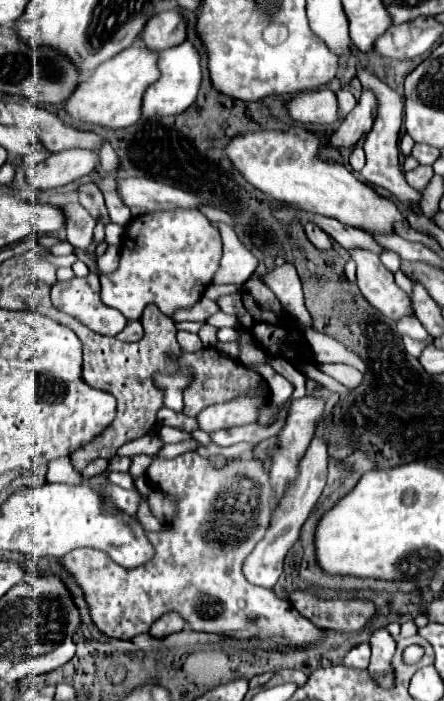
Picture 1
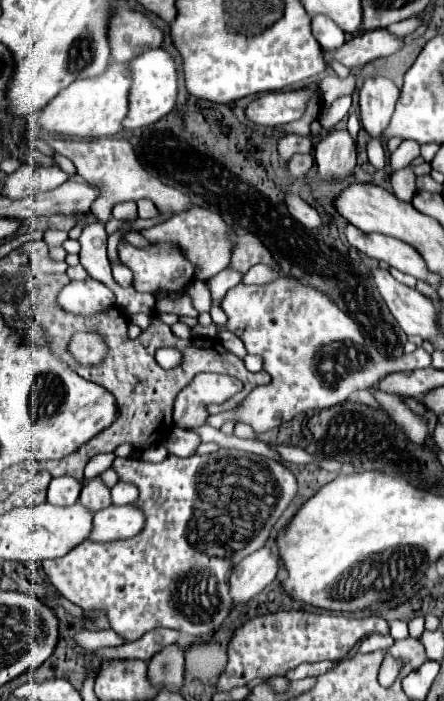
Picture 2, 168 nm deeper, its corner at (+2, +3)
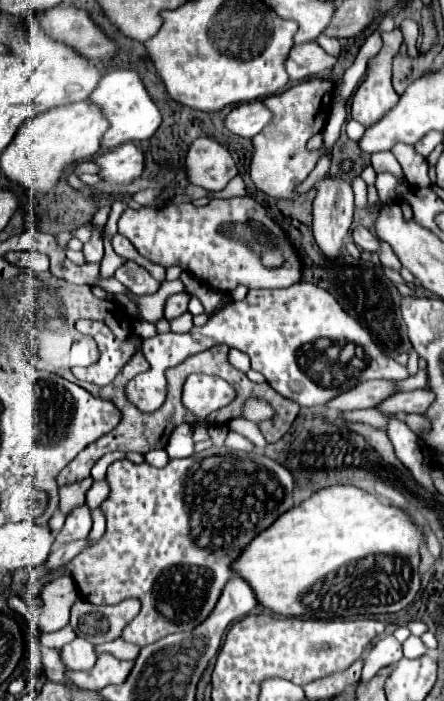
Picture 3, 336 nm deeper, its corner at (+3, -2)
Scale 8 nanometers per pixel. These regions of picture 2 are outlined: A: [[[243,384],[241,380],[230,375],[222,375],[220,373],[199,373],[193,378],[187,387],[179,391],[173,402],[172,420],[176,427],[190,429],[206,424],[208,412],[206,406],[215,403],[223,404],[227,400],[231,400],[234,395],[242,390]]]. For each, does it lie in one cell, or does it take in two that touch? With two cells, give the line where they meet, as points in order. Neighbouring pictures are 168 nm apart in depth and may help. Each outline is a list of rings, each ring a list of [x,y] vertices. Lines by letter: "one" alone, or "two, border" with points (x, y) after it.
A: one

